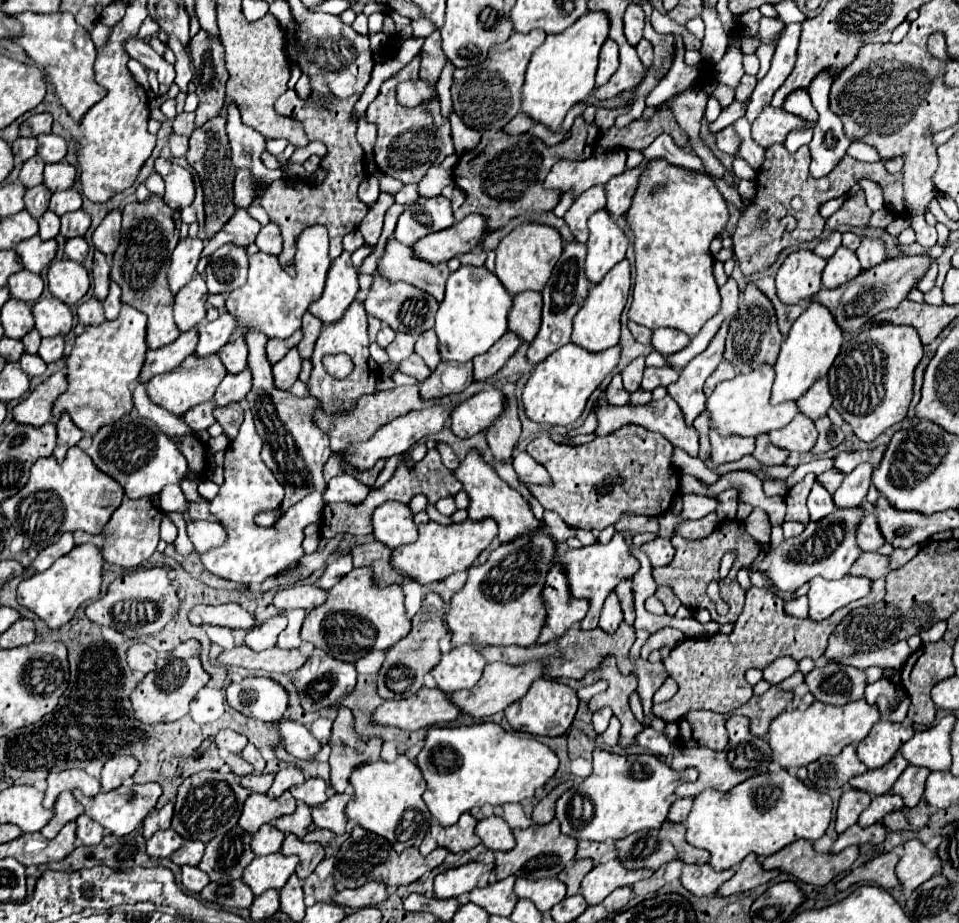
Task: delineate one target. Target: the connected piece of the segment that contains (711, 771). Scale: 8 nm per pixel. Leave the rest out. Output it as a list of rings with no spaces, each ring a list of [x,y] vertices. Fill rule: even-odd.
[[[731,715],[727,721],[727,731],[729,731],[729,745],[723,751],[713,751],[709,747],[675,747],[671,769],[683,771],[687,767],[695,767],[699,771],[699,777],[695,783],[683,783],[677,789],[677,797],[695,797],[703,789],[717,789],[721,793],[733,789],[735,785],[747,781],[753,775],[767,773],[767,767],[771,763],[771,749],[767,739],[757,739],[749,731],[749,719],[747,717],[737,717]]]

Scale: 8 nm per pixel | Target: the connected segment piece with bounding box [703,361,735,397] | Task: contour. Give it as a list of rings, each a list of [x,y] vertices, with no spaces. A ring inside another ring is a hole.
[[[721,361],[719,367],[715,369],[715,373],[705,381],[705,389],[703,389],[705,395],[709,397],[713,393],[713,389],[715,389],[717,383],[721,383],[725,379],[733,379],[733,377],[735,377],[735,367],[731,363],[727,363],[727,361]]]

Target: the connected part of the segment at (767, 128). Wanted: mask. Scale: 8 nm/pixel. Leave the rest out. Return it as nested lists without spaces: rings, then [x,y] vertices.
[[[767,105],[751,123],[751,137],[761,147],[769,147],[769,143],[771,145],[783,143],[791,129],[801,129],[801,127],[813,127],[813,125],[799,119],[797,115],[787,113],[785,109],[775,109]]]

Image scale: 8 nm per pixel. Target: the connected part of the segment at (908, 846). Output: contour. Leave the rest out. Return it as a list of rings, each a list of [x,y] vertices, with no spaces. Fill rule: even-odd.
[[[911,839],[905,843],[903,857],[895,871],[901,885],[913,891],[921,883],[929,881],[933,875],[941,873],[941,859],[935,851],[927,849],[919,839]]]

